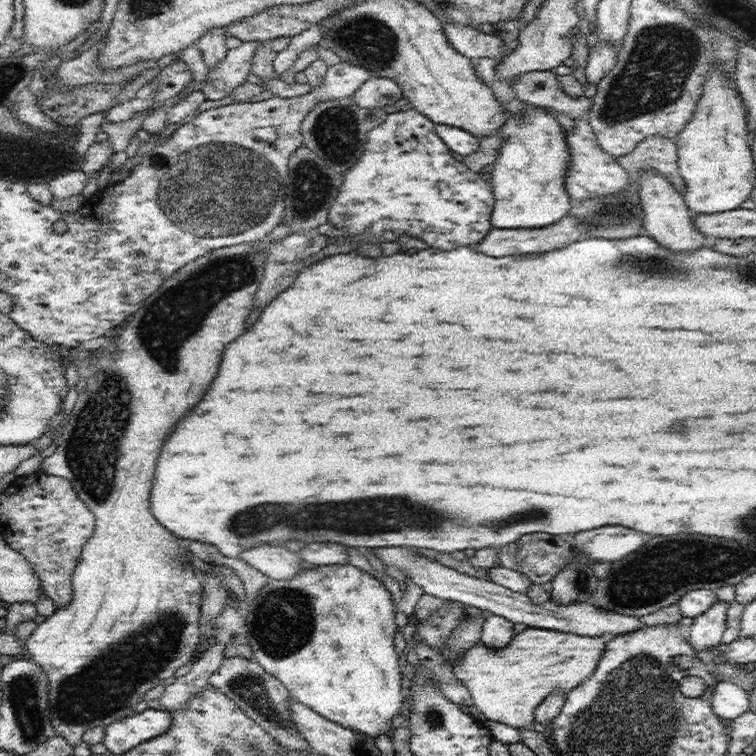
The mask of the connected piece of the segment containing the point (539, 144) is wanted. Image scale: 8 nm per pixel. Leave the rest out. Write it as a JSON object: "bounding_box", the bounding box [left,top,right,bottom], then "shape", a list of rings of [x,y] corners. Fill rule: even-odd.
{"bounding_box":[490,107,571,229],"shape":[[[541,107],[527,108],[505,120],[498,132],[501,136],[499,157],[492,164],[490,185],[495,196],[491,223],[497,229],[541,229],[553,225],[569,214],[571,196],[565,187],[565,178],[571,165],[567,132],[552,114]]]}

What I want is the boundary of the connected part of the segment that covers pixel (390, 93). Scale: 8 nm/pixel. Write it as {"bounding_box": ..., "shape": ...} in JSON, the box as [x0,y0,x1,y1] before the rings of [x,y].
{"bounding_box":[353,75,403,109],"shape":[[[369,75],[367,81],[353,94],[360,108],[376,109],[392,105],[403,97],[402,89],[389,78]]]}

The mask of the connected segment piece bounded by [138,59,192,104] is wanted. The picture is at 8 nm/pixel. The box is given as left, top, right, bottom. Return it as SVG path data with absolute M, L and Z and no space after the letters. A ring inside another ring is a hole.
M177 61L178 63L167 65L157 74L157 84L144 85L138 92L138 98L152 98L153 104L156 104L165 100L168 102L170 98L178 96L190 84L192 74L184 61Z

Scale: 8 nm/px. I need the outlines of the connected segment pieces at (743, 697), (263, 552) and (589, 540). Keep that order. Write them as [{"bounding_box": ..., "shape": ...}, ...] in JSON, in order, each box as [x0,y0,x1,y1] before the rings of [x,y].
[{"bounding_box":[711,680,749,723],"shape":[[[728,680],[720,681],[713,690],[711,705],[729,723],[749,709],[749,692]]]},{"bounding_box":[239,545,301,580],"shape":[[[260,545],[245,550],[239,556],[250,566],[263,572],[270,579],[288,580],[294,578],[300,566],[301,558],[286,546]]]},{"bounding_box":[573,526,650,563],"shape":[[[604,526],[574,534],[573,548],[583,552],[592,562],[612,563],[642,548],[650,536],[624,528],[624,526]]]}]

